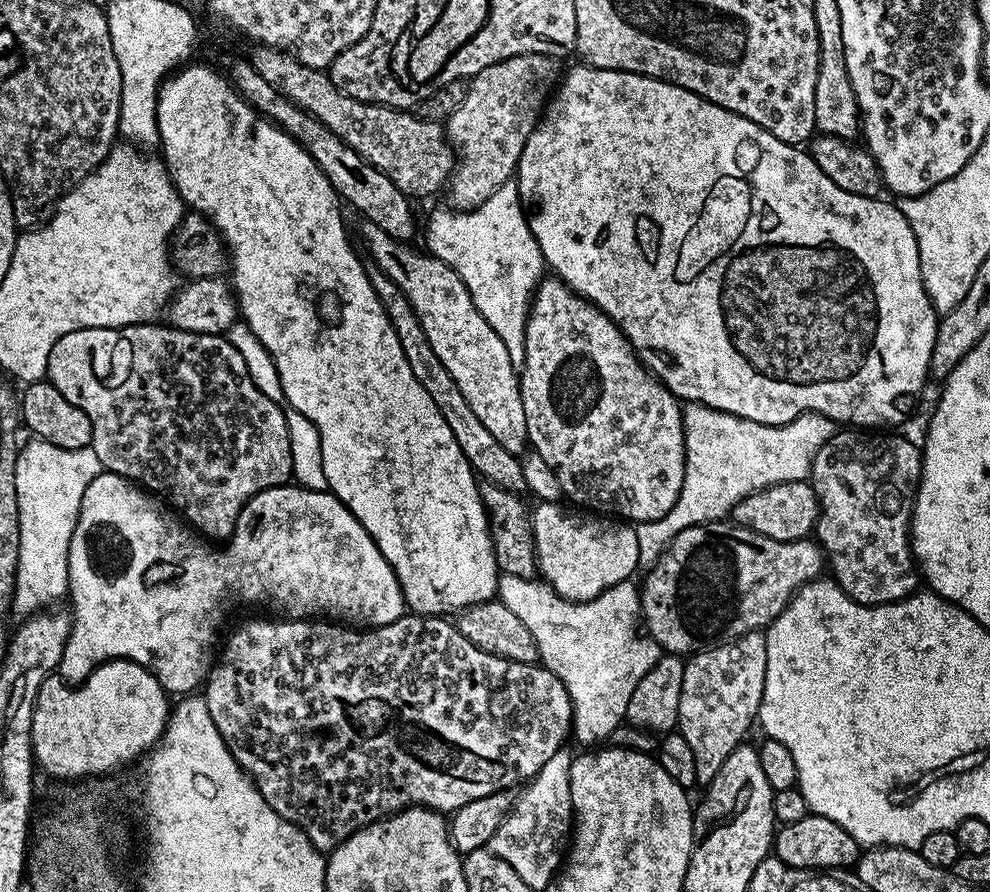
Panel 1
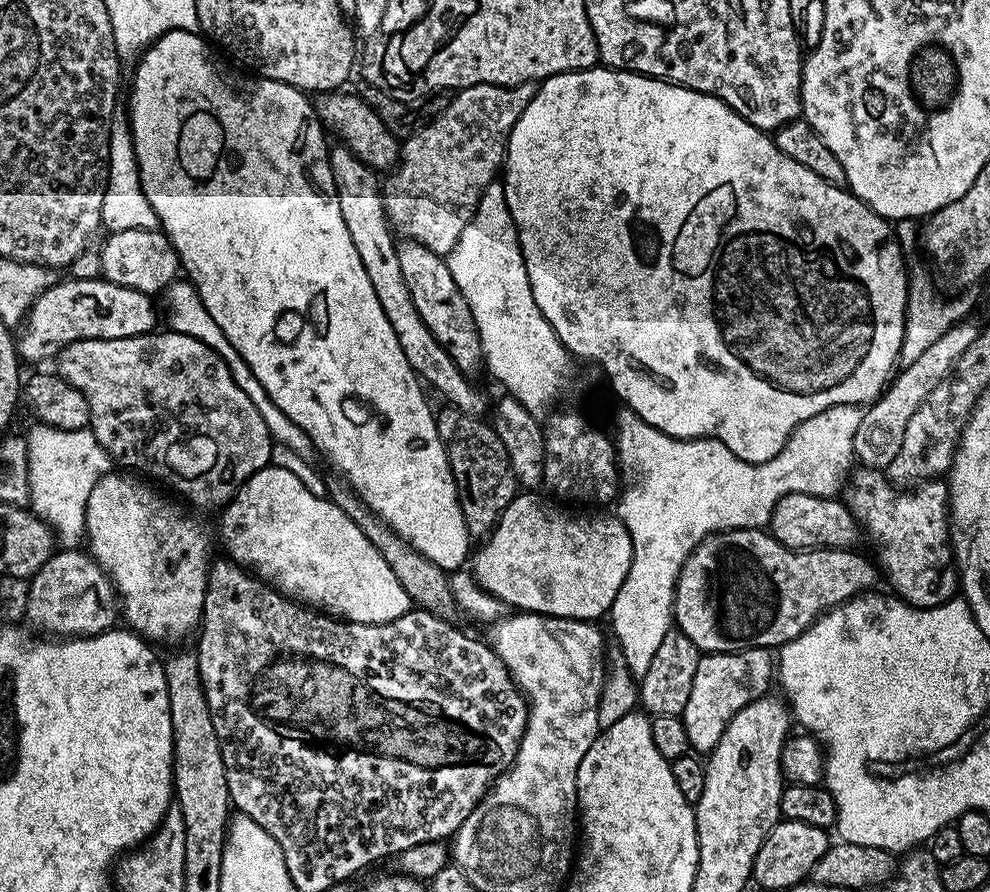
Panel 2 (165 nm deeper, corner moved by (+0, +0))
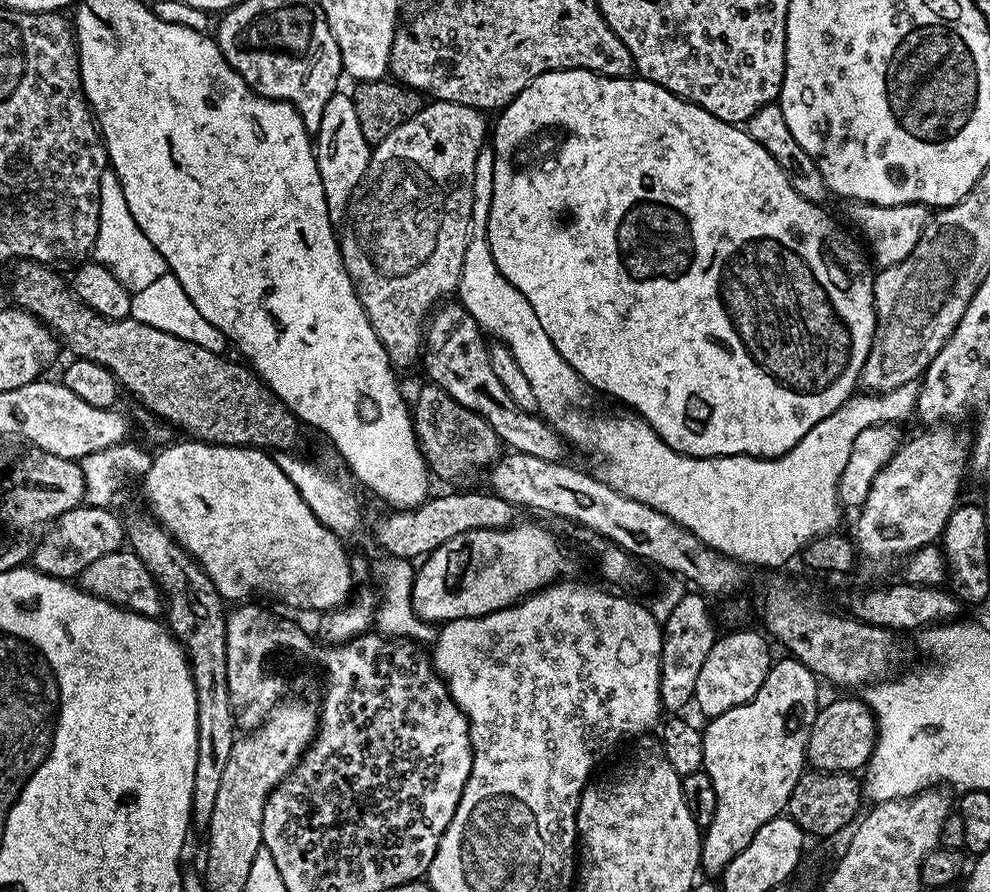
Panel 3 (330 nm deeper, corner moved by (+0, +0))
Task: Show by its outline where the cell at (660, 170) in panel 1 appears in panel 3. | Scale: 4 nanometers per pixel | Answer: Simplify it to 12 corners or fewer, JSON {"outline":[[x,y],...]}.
{"outline":[[544,72],[486,239],[683,456],[857,391],[874,268],[743,127]]}

